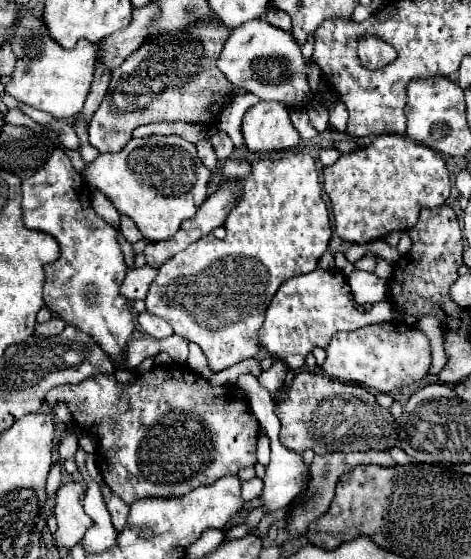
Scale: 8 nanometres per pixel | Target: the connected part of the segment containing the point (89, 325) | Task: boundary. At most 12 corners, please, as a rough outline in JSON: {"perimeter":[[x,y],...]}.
{"perimeter":[[56,148],[22,182],[44,304],[110,356],[134,332],[116,230]]}

